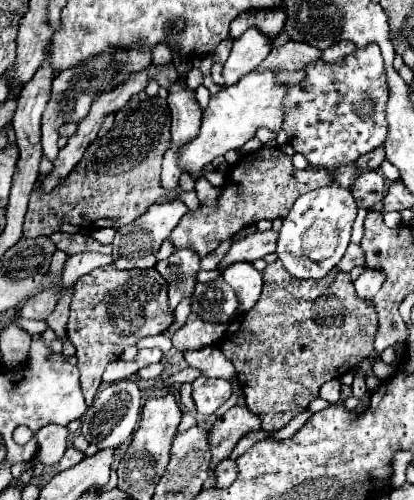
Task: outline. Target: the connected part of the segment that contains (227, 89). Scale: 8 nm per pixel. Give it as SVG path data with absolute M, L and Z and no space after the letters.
M250 72L238 84L224 86L216 96L210 98L198 136L178 150L178 166L192 178L202 178L204 166L208 166L216 156L224 156L230 150L240 150L250 138L254 138L260 126L266 126L278 134L284 118L282 98L286 90L288 86L274 84L272 72Z

